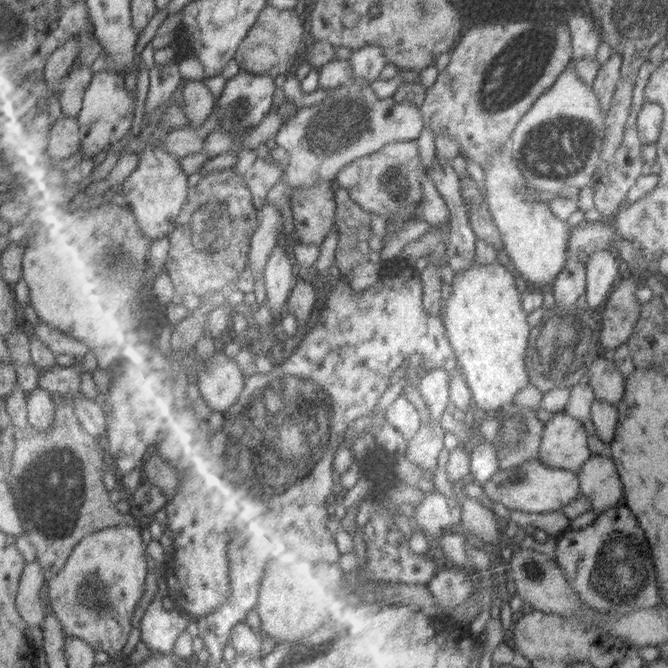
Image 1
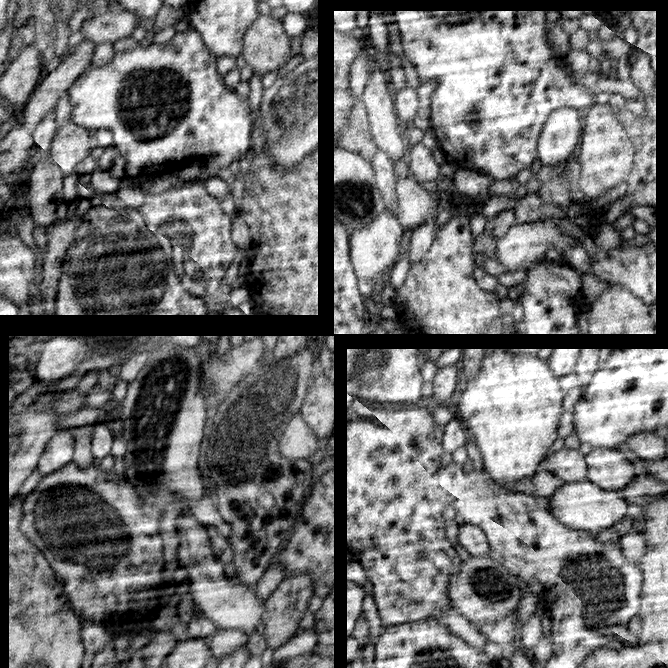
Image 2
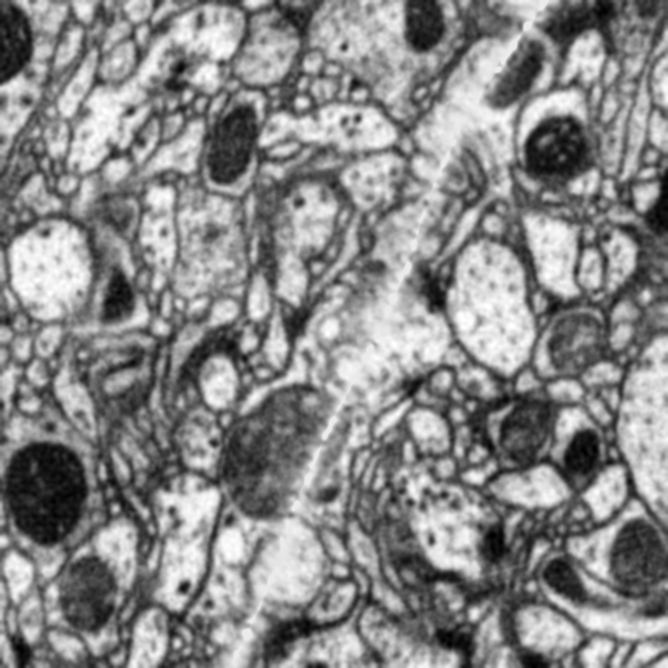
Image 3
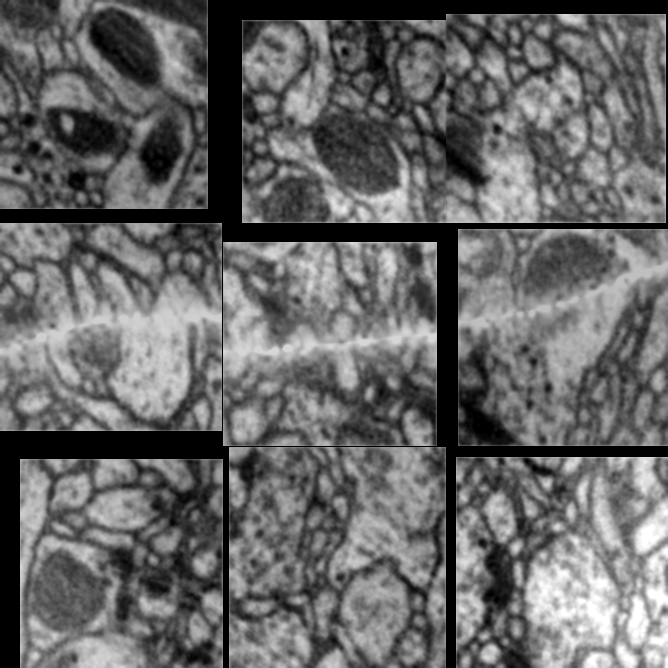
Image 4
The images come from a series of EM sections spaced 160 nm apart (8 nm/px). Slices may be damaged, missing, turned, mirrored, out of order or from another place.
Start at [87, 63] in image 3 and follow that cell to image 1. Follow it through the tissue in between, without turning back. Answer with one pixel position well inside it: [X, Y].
[72, 95]

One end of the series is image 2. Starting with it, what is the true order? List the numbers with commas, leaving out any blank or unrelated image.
2, 4, 1, 3

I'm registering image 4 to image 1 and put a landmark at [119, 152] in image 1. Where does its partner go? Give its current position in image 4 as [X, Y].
[553, 169]

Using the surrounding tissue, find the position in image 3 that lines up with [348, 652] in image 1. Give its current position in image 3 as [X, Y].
[346, 638]

